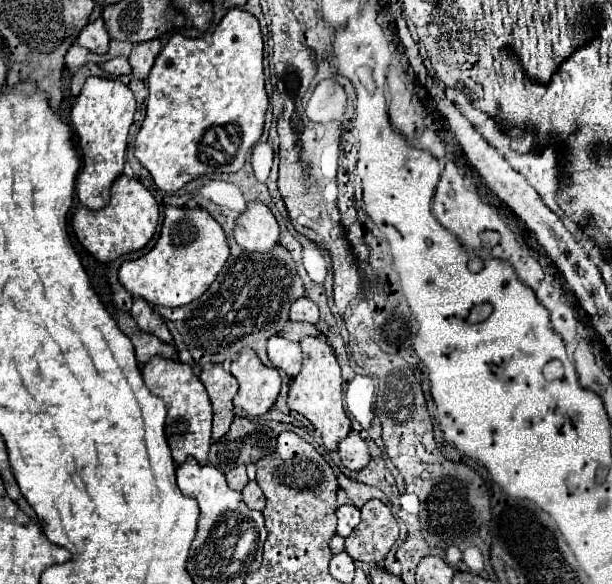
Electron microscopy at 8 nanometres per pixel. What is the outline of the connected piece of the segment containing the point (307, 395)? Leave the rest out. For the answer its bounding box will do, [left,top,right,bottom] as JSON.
[289,337,351,451]

